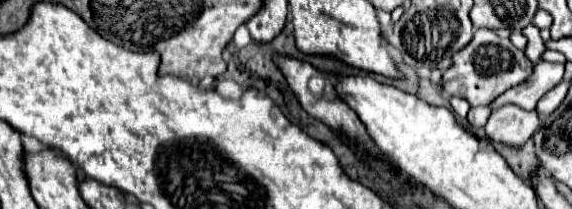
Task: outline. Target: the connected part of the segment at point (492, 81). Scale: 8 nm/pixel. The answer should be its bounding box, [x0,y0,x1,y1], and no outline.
[440,28,532,108]

